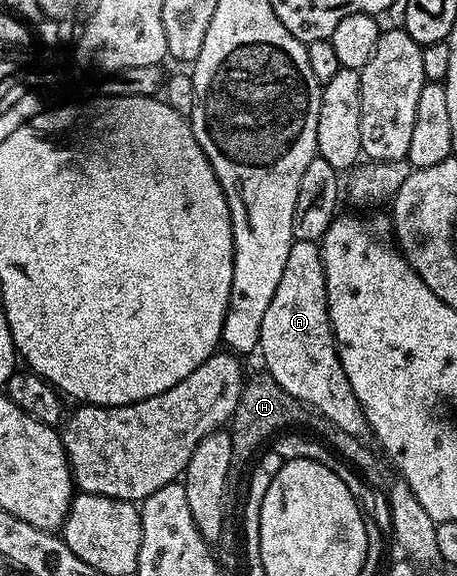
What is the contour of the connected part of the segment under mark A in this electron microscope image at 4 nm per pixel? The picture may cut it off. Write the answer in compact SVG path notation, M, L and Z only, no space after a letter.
M293 242L291 255L287 255L283 276L279 279L279 287L275 287L275 299L271 299L271 307L267 307L267 315L263 315L260 353L265 360L264 368L275 379L275 383L279 383L283 391L287 391L287 395L295 395L295 399L299 399L310 409L316 409L327 419L331 419L335 427L343 427L347 435L355 435L362 439L370 436L365 413L361 410L359 399L355 399L355 391L351 391L351 383L343 371L337 354L337 340L333 338L333 324L329 318L325 268L318 242Z

